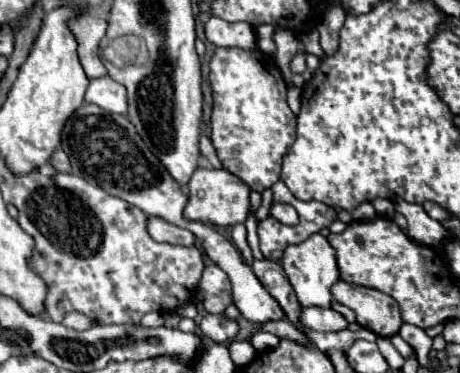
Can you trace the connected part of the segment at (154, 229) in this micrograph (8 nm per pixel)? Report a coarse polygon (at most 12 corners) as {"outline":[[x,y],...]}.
{"outline":[[157,216],[147,218],[147,232],[157,242],[193,246],[189,230]]}

